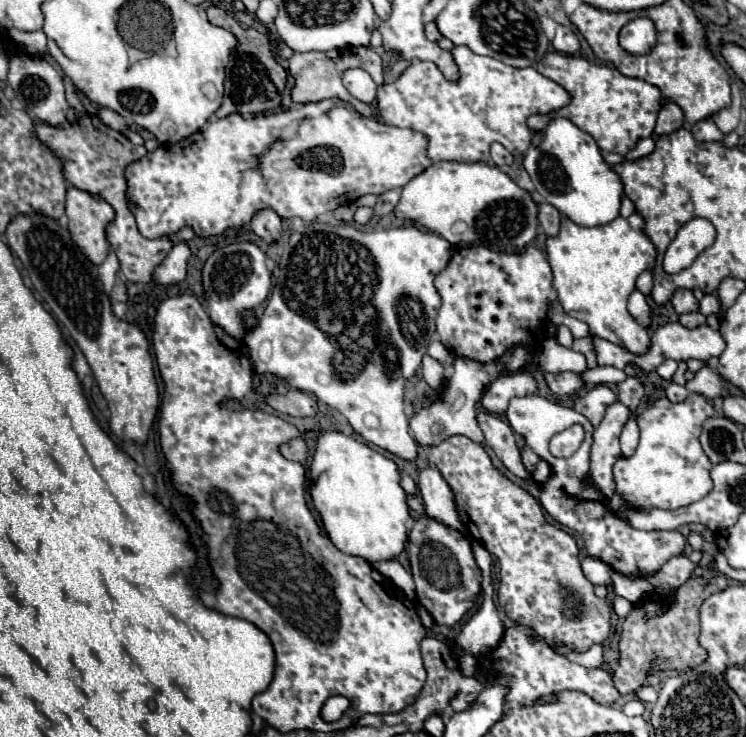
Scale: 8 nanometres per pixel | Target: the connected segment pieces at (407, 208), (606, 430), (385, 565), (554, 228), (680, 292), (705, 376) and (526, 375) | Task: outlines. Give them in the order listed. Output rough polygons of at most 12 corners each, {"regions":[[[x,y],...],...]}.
{"regions":[[[436,162],[394,214],[520,254],[538,204],[488,162]],[[612,404],[594,428],[588,482],[614,496],[612,464],[630,412]],[[380,560],[372,566],[390,578],[410,602],[416,602],[412,576],[398,560]],[[540,204],[540,226],[546,236],[558,236],[560,212]],[[676,288],[672,306],[678,314],[696,312],[698,300],[686,288]],[[704,364],[686,382],[690,392],[706,400],[730,394],[730,382],[714,368]],[[528,370],[502,374],[482,396],[482,408],[502,414],[514,396],[532,394]]]}

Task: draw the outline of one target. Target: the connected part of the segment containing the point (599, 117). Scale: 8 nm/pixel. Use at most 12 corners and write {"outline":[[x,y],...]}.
{"outline":[[546,52],[536,70],[570,104],[568,118],[600,150],[628,154],[654,134],[660,90],[582,56]]}

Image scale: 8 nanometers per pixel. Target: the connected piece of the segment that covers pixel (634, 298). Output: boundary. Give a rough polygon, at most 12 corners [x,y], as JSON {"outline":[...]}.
{"outline":[[634,290],[628,300],[628,310],[640,324],[648,326],[652,310],[646,296]]}

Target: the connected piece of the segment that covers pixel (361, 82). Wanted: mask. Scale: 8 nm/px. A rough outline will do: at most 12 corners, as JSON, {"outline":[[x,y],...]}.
{"outline":[[348,68],[342,82],[352,96],[372,104],[376,82],[362,68]]}

